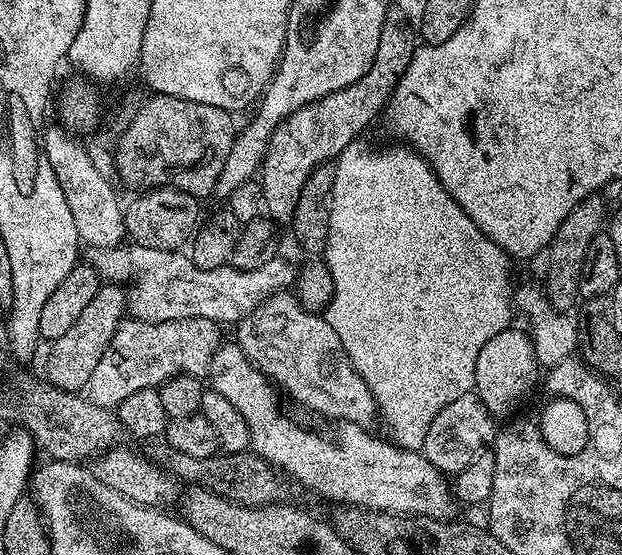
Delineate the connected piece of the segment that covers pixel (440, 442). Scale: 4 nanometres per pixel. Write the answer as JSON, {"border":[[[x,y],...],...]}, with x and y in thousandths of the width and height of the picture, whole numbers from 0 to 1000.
{"border":[[[757,703],[740,712],[732,724],[723,724],[701,746],[675,811],[683,827],[701,840],[704,850],[717,858],[735,858],[793,798],[796,784],[796,751],[778,732],[765,706]]]}

